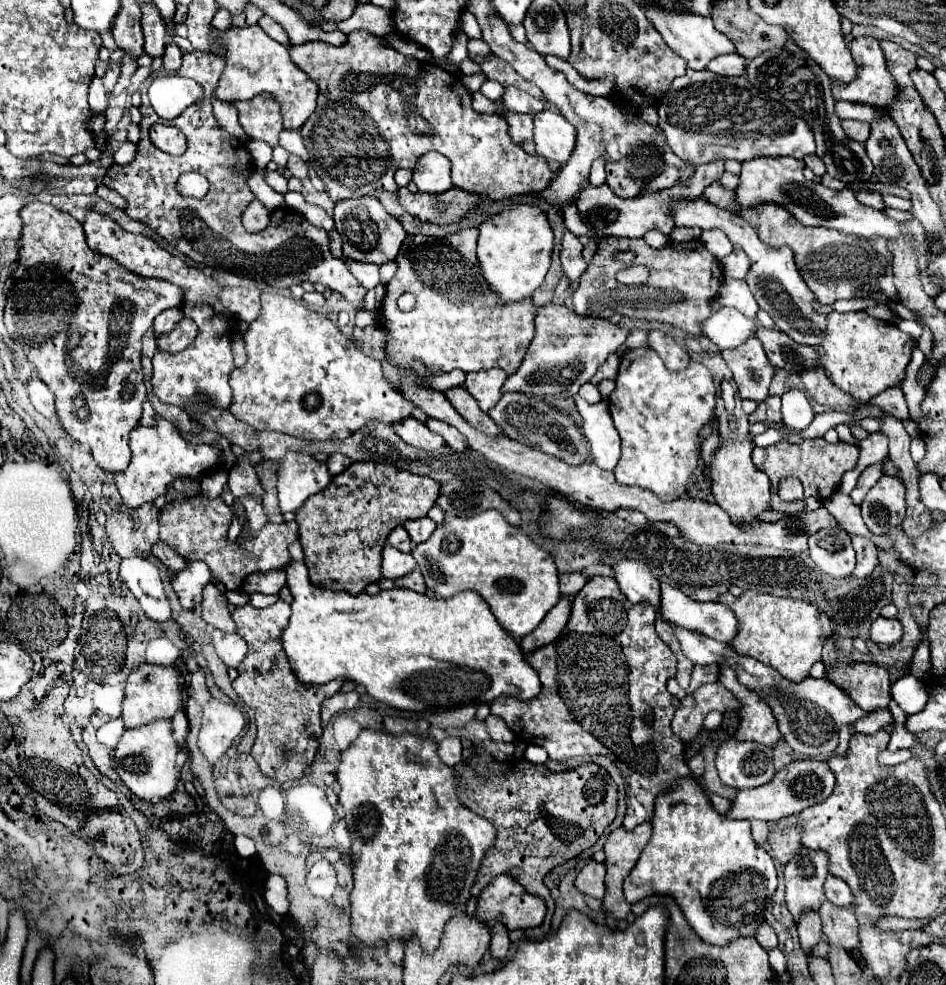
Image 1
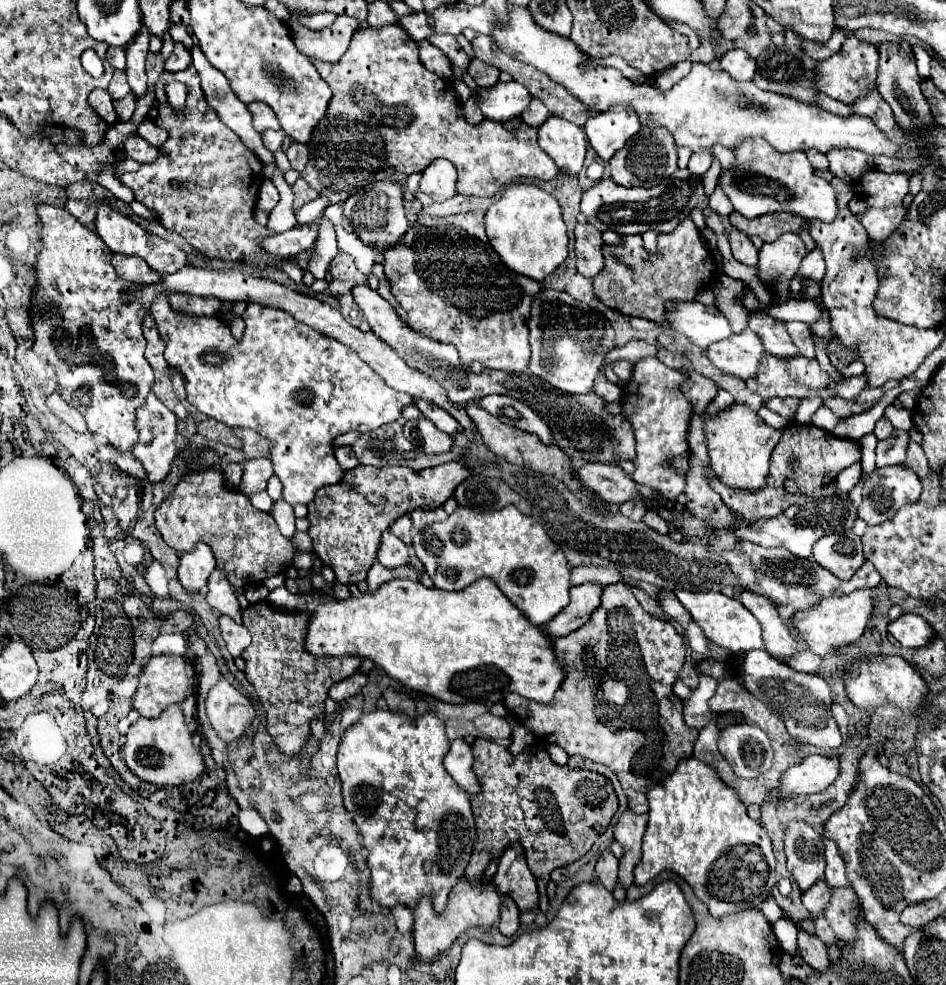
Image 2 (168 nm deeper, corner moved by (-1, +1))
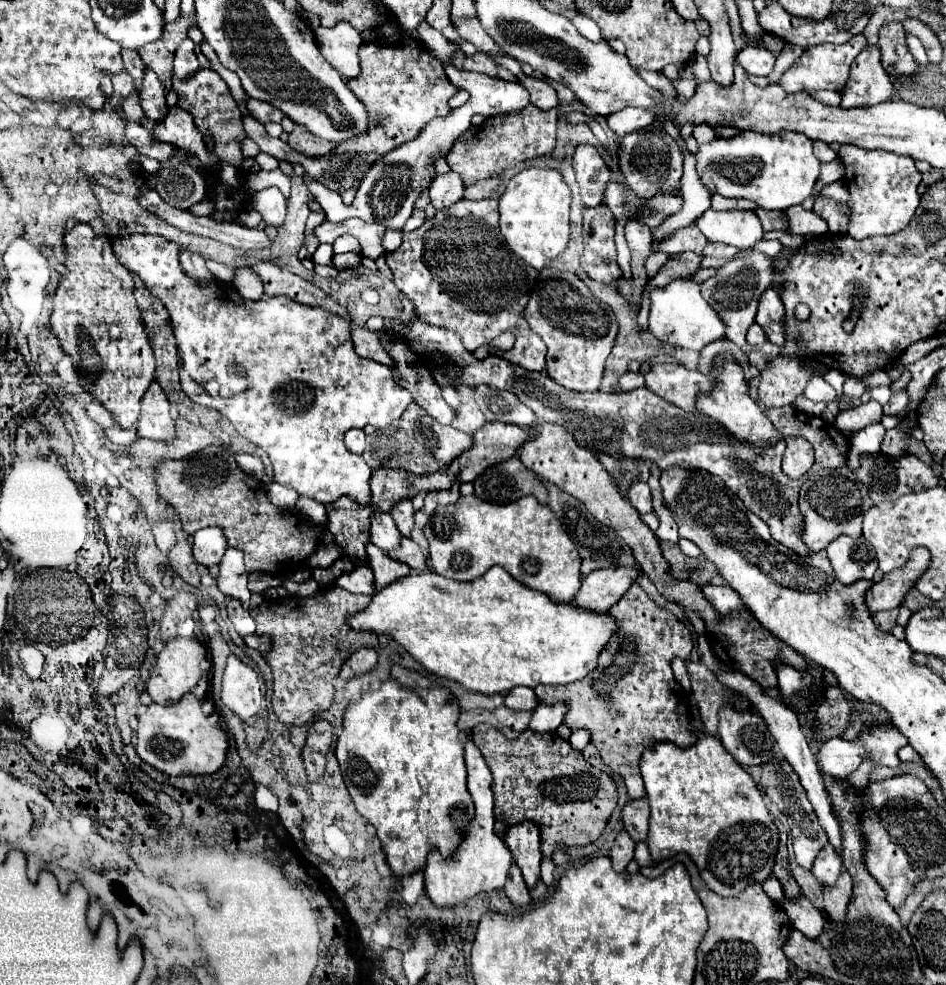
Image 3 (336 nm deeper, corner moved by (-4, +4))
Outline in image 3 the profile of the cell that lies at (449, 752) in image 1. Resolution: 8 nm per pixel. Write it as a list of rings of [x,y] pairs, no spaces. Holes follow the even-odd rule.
[[[467,740],[465,742],[465,762],[467,762],[467,788],[475,802],[475,818],[471,820],[471,826],[453,852],[453,858],[443,858],[439,850],[433,850],[427,856],[425,866],[425,890],[429,898],[439,906],[447,908],[453,904],[463,904],[467,898],[479,894],[479,892],[491,892],[491,890],[503,890],[505,874],[509,872],[509,866],[513,862],[513,856],[503,842],[503,838],[495,832],[495,814],[493,814],[493,790],[491,790],[491,770],[481,754],[481,750]]]

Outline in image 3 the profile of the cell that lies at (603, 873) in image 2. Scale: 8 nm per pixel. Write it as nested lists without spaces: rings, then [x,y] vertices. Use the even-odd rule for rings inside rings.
[[[625,830],[619,832],[619,836],[617,836],[617,840],[609,852],[609,856],[613,860],[613,868],[617,872],[623,872],[625,866],[633,860],[633,852],[635,852],[635,840]]]

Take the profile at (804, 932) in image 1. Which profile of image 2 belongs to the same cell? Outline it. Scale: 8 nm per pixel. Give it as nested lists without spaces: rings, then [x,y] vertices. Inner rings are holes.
[[[818,881],[818,885],[812,885],[802,895],[802,905],[810,911],[812,919],[818,919],[824,913],[828,901],[830,901],[830,889],[826,889],[824,881]]]

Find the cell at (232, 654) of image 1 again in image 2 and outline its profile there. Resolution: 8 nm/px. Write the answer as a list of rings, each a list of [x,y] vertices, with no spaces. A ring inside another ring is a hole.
[[[220,617],[220,631],[222,631],[222,639],[226,643],[226,649],[230,651],[230,655],[234,659],[240,657],[242,651],[250,645],[248,629],[244,625],[230,621],[230,617]]]

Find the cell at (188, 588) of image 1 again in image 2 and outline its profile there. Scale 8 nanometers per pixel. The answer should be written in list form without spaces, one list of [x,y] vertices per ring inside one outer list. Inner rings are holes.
[[[198,545],[196,549],[180,557],[178,581],[188,593],[198,593],[202,591],[202,587],[206,587],[206,581],[214,569],[216,569],[216,561],[210,547]]]

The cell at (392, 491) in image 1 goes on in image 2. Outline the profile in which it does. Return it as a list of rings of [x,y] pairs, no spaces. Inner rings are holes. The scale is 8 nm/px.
[[[444,463],[438,467],[412,471],[410,467],[366,467],[358,465],[344,473],[342,481],[334,485],[326,485],[318,489],[314,501],[308,505],[306,519],[310,521],[308,535],[312,539],[314,553],[322,561],[322,565],[332,567],[336,581],[344,585],[358,585],[366,579],[368,569],[376,561],[376,553],[380,549],[382,533],[402,515],[410,515],[414,509],[438,509],[446,499],[452,497],[454,489],[470,475],[470,471],[462,463]]]

